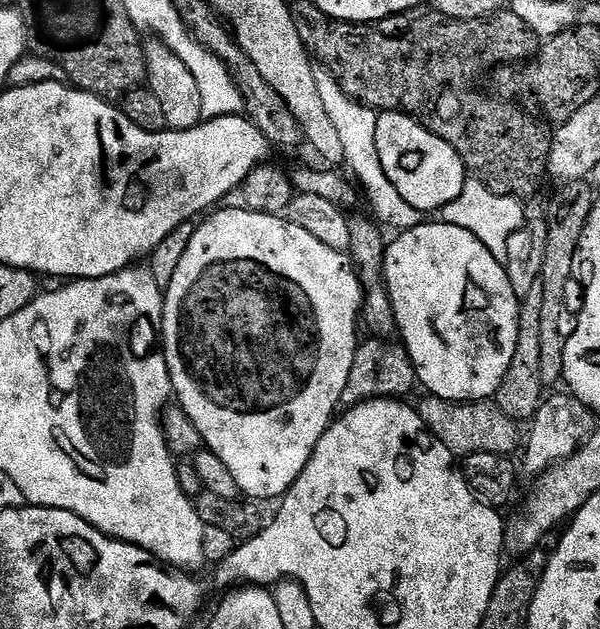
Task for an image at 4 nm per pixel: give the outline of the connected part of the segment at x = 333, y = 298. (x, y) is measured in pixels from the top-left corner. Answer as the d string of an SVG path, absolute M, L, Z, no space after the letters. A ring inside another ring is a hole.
M246 208L223 209L216 209L207 216L212 218L204 217L204 222L200 221L196 225L193 240L189 240L189 248L185 248L181 264L177 264L177 272L171 283L165 287L161 345L171 369L174 397L189 416L189 420L197 424L197 432L201 432L204 447L221 456L221 460L233 472L242 493L248 499L279 500L299 479L313 456L315 445L319 443L340 409L343 393L349 384L349 376L355 363L355 352L361 345L359 330L361 334L363 284L359 280L356 267L344 251L329 248L329 244L323 244L321 240L317 240L317 236L311 236L309 232L305 232L305 228L286 217L258 214Z

